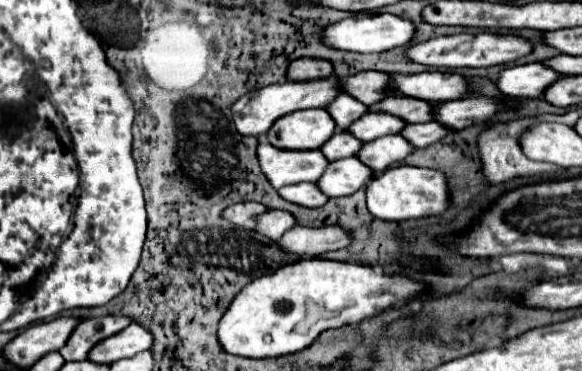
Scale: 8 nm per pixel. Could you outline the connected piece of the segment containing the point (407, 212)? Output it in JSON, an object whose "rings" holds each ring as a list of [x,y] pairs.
{"rings":[[[409,165],[391,167],[385,169],[381,175],[373,175],[365,183],[365,195],[367,195],[367,209],[375,217],[389,221],[439,215],[449,207],[447,181],[443,181],[443,173],[435,173],[435,169],[419,169]]]}

